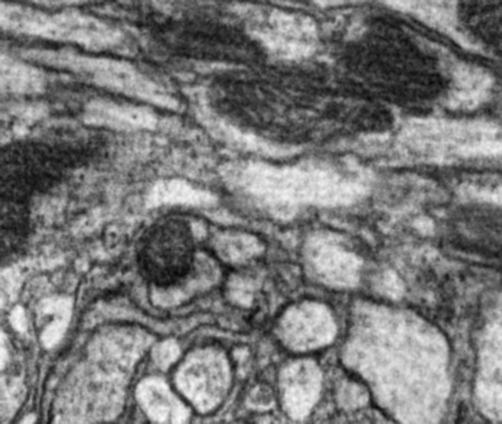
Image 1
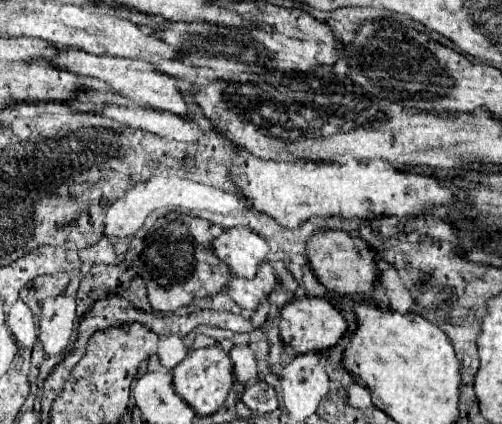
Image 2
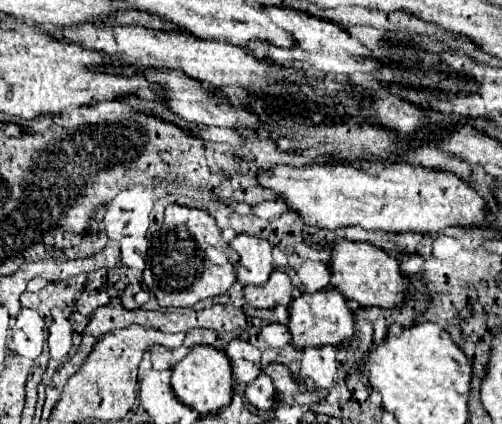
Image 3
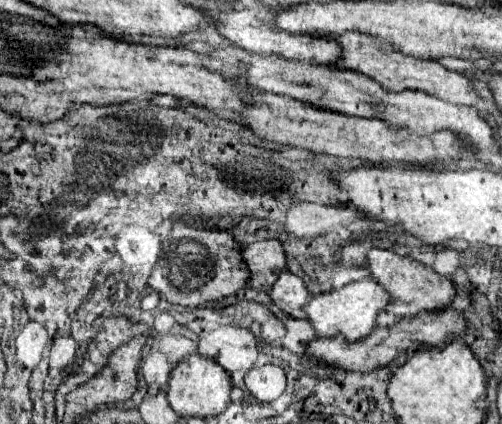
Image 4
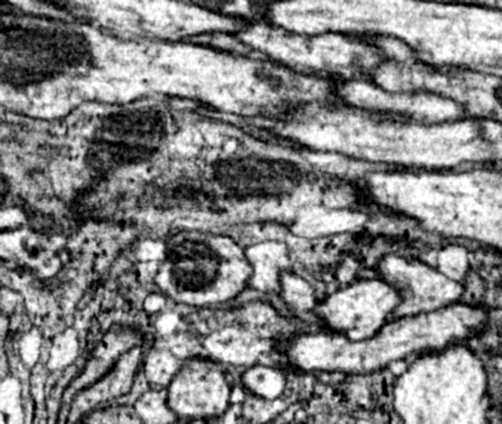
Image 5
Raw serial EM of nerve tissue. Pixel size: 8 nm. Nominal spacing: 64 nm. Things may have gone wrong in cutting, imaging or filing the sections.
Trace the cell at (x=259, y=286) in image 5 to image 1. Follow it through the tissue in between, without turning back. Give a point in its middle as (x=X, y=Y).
(x=234, y=248)

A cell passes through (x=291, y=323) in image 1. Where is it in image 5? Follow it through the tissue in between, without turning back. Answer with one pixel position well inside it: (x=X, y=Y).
(x=359, y=310)

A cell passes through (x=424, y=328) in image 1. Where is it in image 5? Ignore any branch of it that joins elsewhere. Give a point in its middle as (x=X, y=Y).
(x=444, y=398)

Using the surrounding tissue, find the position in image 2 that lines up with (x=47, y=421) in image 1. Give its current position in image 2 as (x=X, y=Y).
(x=47, y=421)

